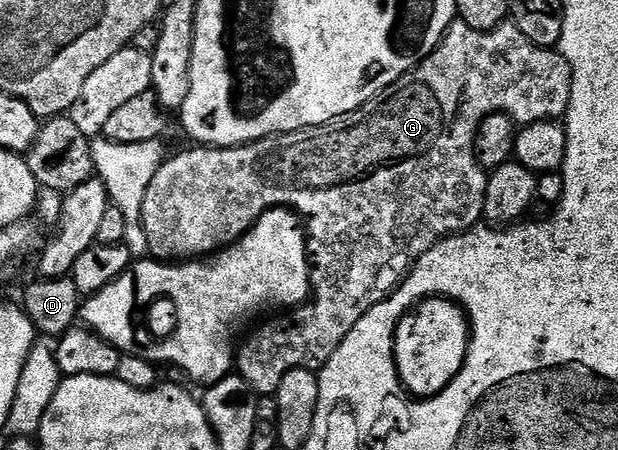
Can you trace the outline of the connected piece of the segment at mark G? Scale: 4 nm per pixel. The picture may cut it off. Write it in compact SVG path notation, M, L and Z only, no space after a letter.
M455 22L446 30L445 37L441 39L439 46L426 60L421 61L403 78L399 78L394 84L387 86L375 98L371 98L363 107L351 114L340 116L338 120L333 120L329 124L304 128L298 132L285 132L281 136L268 136L265 140L240 144L234 148L193 146L190 152L181 152L178 156L170 155L158 170L157 176L151 178L151 186L147 186L147 198L143 198L141 225L147 234L149 251L162 262L188 262L194 258L205 258L210 254L216 254L222 248L228 248L230 244L245 235L261 215L273 208L287 208L296 212L298 217L303 218L304 227L307 229L311 299L292 309L288 314L278 315L281 316L278 320L266 319L264 321L266 324L262 328L254 327L240 341L235 352L236 375L242 376L258 397L272 397L279 390L279 382L283 382L283 374L287 374L287 370L295 370L296 368L317 370L322 364L326 364L331 358L331 354L335 354L335 350L339 350L343 338L347 338L347 334L351 334L351 330L355 330L355 322L359 322L359 318L363 318L363 314L367 314L367 310L371 310L376 304L383 302L386 296L409 275L417 259L423 254L427 254L427 250L431 250L431 246L435 246L439 241L445 240L449 236L458 236L460 232L468 232L469 229L478 227L482 223L485 215L485 195L489 178L486 169L477 165L473 149L475 134L479 130L479 122L483 122L483 118L487 118L492 112L502 112L504 116L509 116L521 126L534 124L540 120L560 121L569 111L572 85L573 71L560 51L532 44L512 22L500 24L499 27L492 28L490 32L480 32L466 24Z

